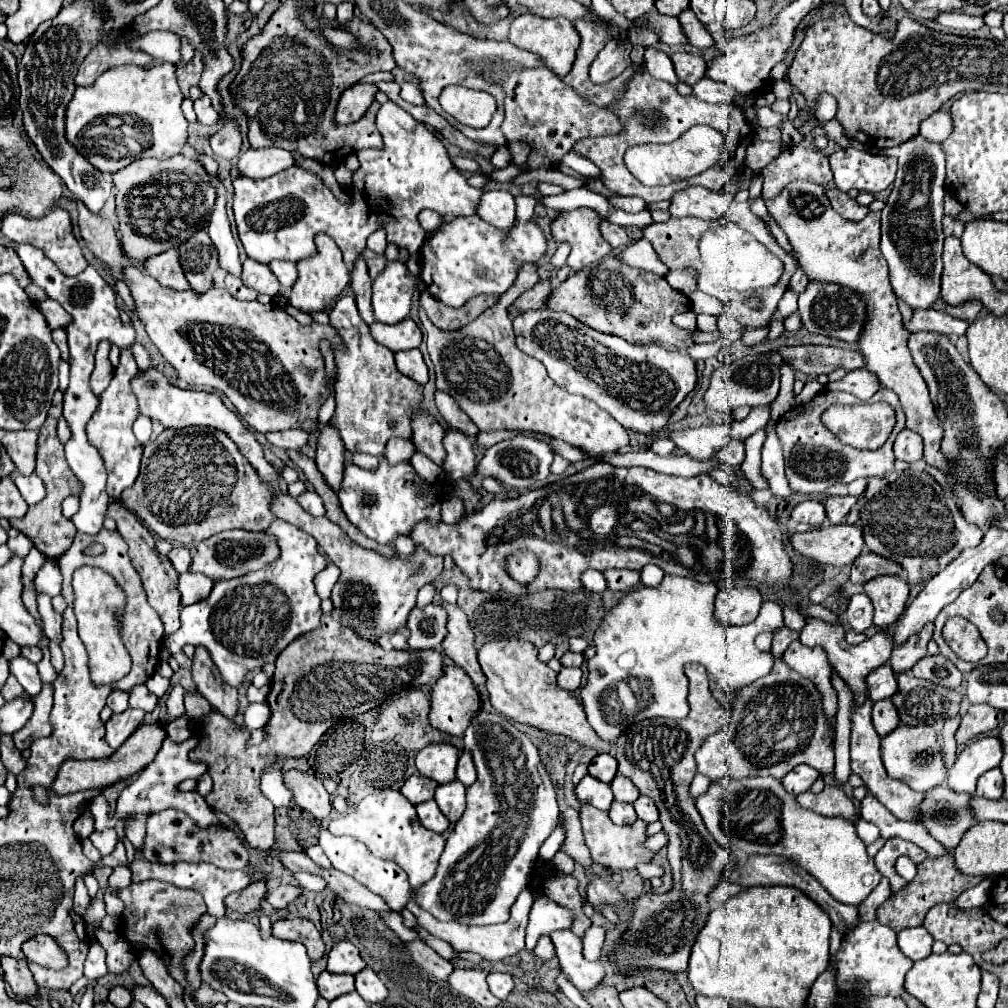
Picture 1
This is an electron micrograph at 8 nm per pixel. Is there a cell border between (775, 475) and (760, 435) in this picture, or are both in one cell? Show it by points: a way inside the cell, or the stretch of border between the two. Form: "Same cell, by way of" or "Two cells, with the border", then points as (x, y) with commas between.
Two cells, with the border (766, 429), (767, 439), (763, 444), (762, 462), (760, 469), (762, 475), (764, 475), (765, 477), (765, 480), (768, 482), (767, 491)

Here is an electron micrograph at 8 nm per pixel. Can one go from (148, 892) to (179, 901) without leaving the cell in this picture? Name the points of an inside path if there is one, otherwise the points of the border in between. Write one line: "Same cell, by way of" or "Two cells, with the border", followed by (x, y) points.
Same cell, by way of (146, 902), (166, 901)

